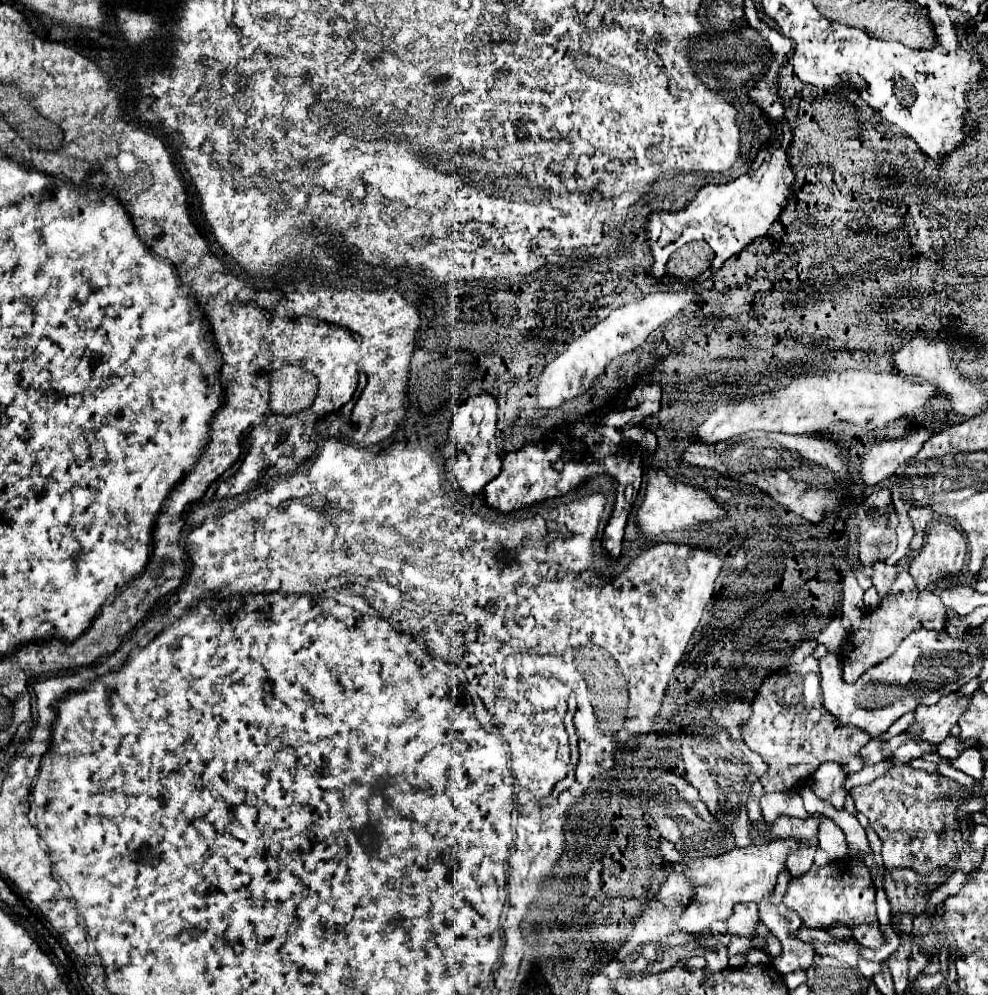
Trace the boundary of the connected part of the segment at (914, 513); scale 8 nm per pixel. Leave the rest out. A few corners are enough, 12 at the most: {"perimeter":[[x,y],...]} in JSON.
{"perimeter":[[928,507],[909,511],[914,529],[927,529],[939,516]]}

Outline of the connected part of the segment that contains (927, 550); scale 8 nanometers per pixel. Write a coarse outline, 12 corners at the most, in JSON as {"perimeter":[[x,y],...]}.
{"perimeter":[[947,521],[927,529],[909,563],[919,589],[959,575],[963,533]]}

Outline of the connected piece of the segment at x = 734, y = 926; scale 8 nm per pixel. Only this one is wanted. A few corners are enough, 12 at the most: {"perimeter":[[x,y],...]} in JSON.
{"perimeter":[[758,904],[736,906],[727,919],[731,936],[751,938],[759,919]]}

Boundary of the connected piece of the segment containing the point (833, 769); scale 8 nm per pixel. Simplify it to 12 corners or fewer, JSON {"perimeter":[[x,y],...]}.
{"perimeter":[[823,763],[811,789],[837,811],[845,803],[841,765]]}

